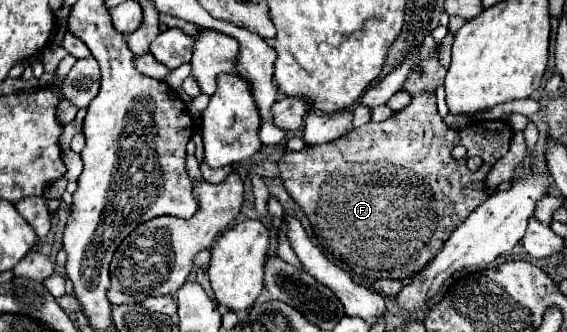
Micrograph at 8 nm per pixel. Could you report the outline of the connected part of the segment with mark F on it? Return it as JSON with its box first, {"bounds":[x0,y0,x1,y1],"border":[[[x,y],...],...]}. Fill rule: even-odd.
{"bounds":[279,52,513,280],"border":[[[437,52],[429,60],[415,62],[413,66],[421,66],[423,74],[417,74],[413,70],[407,84],[403,86],[403,90],[409,90],[413,96],[413,102],[407,108],[395,112],[385,122],[369,122],[365,126],[359,126],[349,136],[343,136],[335,142],[305,146],[299,152],[287,150],[279,160],[283,184],[291,194],[291,198],[307,214],[319,244],[329,252],[333,252],[335,258],[341,258],[341,262],[353,268],[357,274],[363,274],[373,280],[411,278],[413,274],[421,272],[421,268],[425,268],[431,258],[439,254],[449,234],[479,204],[483,204],[489,198],[487,174],[491,170],[491,160],[495,164],[499,156],[507,154],[507,148],[513,136],[513,130],[505,120],[471,124],[463,128],[463,132],[457,128],[449,128],[441,120],[435,106],[435,88],[443,84],[443,78],[445,78],[445,68],[441,68],[437,60]],[[457,144],[465,146],[469,156],[483,158],[483,166],[477,172],[471,172],[465,166],[465,158],[455,160],[451,156],[451,148],[455,148]]]}

